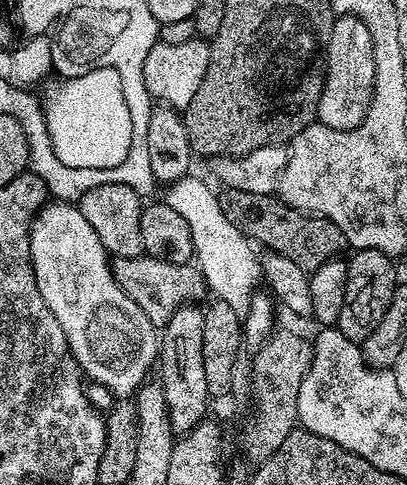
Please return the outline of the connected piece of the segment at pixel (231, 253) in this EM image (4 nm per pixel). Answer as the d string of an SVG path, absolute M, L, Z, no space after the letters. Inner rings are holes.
M187 175L173 182L167 188L170 190L164 194L164 200L167 205L173 207L176 215L180 215L180 219L184 219L190 229L194 244L194 261L202 272L207 290L211 294L214 293L213 296L217 300L228 303L228 307L235 309L239 315L245 314L260 285L259 254L254 254L255 246L251 238L245 237L240 230L232 227L232 223L228 223L224 211L220 211L218 193L210 190L200 178L194 176Z

